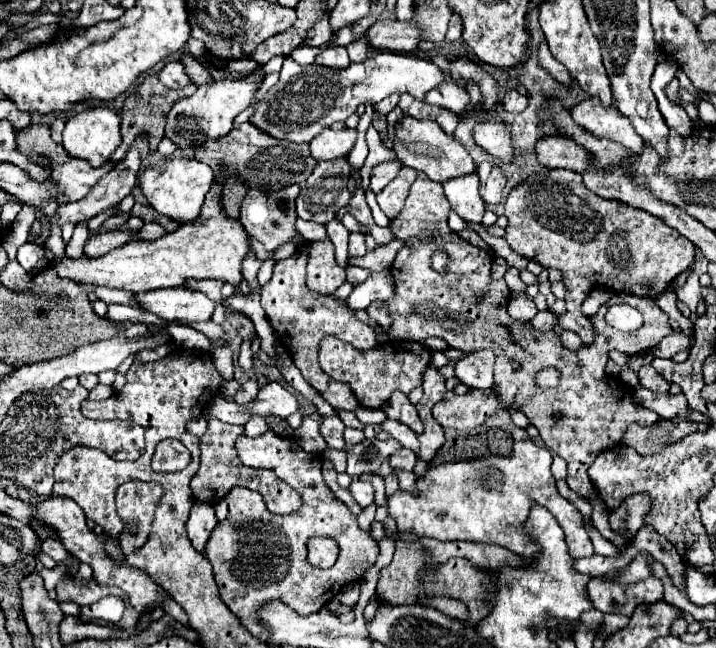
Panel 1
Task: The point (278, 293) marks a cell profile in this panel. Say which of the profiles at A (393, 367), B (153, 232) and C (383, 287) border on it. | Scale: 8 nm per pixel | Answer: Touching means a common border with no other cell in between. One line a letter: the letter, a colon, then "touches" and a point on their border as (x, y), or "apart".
A: touches (329, 374)
B: apart
C: touches (348, 306)

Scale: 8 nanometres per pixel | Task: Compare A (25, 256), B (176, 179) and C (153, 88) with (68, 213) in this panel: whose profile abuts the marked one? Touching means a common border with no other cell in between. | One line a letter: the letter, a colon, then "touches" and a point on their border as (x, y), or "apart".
A: apart
B: touches (138, 175)
C: touches (134, 142)

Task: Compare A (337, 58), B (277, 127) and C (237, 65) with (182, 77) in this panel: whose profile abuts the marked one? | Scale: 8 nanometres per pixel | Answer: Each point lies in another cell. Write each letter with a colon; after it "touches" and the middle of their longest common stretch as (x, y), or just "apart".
A: apart
B: apart
C: apart

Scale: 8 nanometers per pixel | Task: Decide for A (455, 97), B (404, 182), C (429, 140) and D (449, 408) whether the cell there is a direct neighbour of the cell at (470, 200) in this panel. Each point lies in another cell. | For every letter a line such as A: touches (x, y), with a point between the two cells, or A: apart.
A: apart
B: apart
C: touches (457, 176)
D: touches (445, 196)

